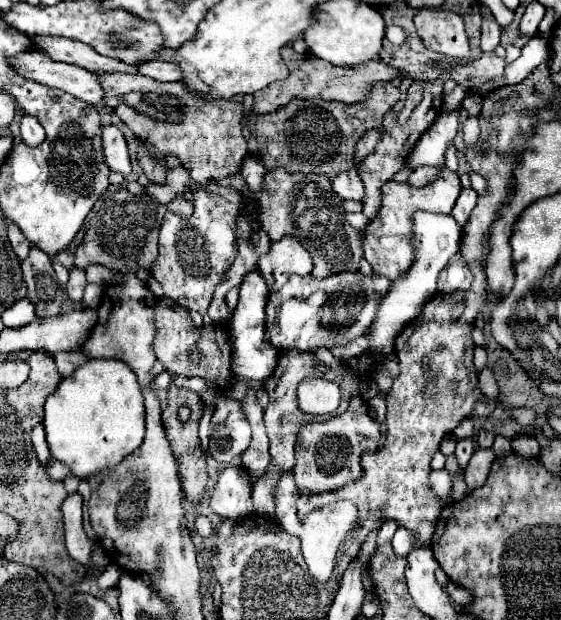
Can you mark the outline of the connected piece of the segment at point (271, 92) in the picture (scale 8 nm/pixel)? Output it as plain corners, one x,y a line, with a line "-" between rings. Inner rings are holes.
284,47
282,59
290,69
290,75
284,81
276,81
260,91
254,93
254,111
256,113
272,113
280,107
284,107
292,99
336,99
342,103
356,103
362,101
370,91
372,85
378,81
392,81
400,77
400,71
386,65
382,59
362,63
358,67
336,67
324,59
318,59
312,53
296,53
292,47

